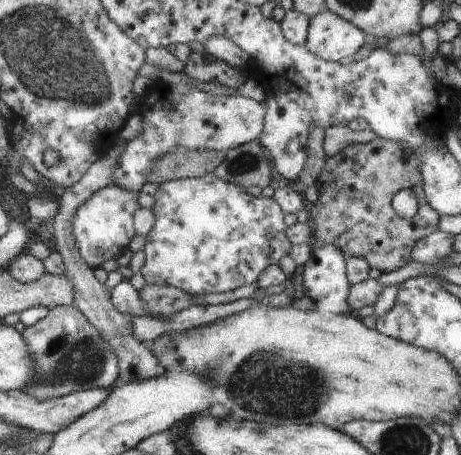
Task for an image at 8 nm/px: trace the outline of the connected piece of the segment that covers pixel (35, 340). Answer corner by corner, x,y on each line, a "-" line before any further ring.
75,305
50,308
47,318
22,332
27,348
35,360
37,374
23,392
37,400
63,398
73,392
85,390
110,390
121,382
119,356
105,342
101,332

